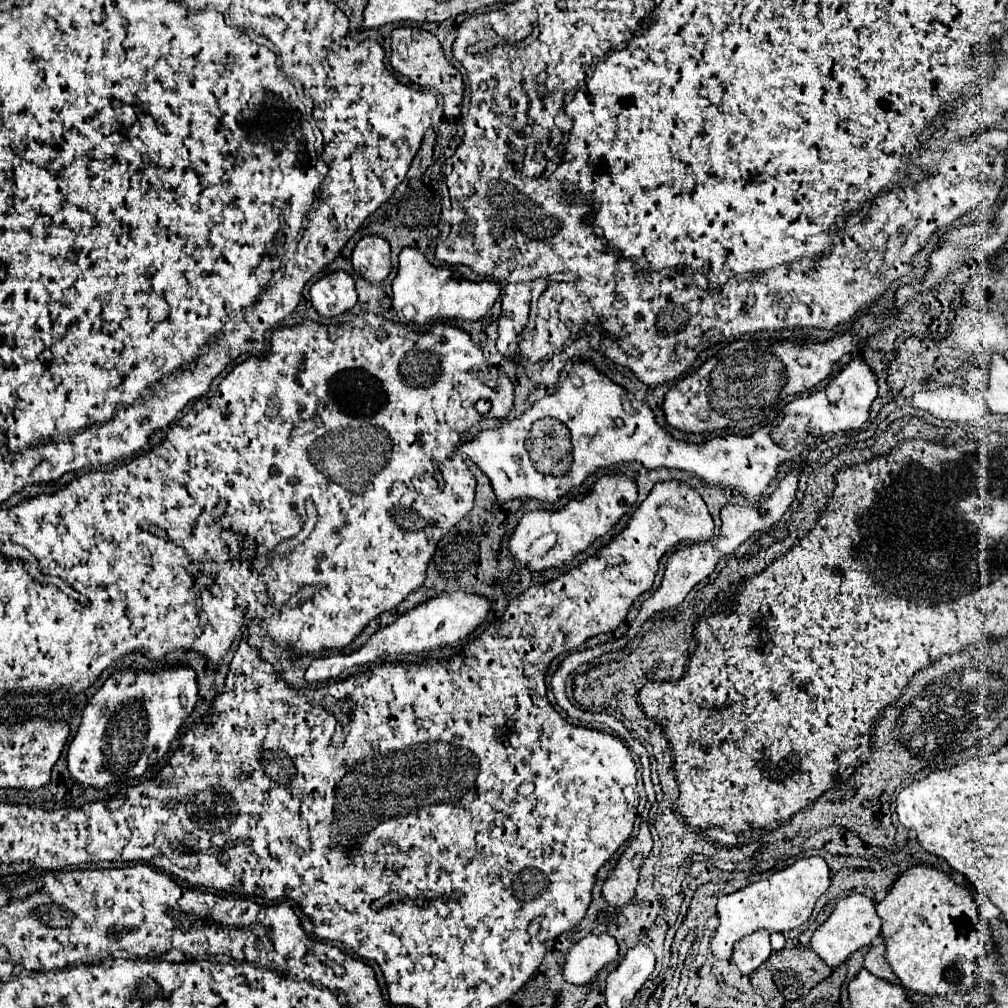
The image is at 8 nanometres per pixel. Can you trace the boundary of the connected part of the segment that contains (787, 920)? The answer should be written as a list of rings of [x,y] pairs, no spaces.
[[[810,856],[794,862],[792,866],[760,882],[754,882],[738,892],[722,896],[718,900],[720,924],[714,932],[714,938],[710,940],[712,954],[718,960],[728,960],[732,954],[732,946],[746,934],[752,934],[754,930],[760,930],[760,928],[766,928],[772,932],[788,932],[802,926],[812,914],[816,900],[828,890],[828,886],[830,886],[830,868],[820,856]]]

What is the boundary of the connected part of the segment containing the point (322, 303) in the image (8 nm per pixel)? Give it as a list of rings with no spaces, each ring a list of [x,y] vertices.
[[[330,272],[310,288],[312,306],[326,318],[334,318],[356,304],[354,278],[348,272]]]

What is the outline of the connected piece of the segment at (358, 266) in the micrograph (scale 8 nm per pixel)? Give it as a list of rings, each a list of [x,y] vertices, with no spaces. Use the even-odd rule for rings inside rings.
[[[376,234],[364,236],[358,240],[352,252],[354,272],[360,274],[368,282],[382,282],[392,266],[390,266],[390,244]]]

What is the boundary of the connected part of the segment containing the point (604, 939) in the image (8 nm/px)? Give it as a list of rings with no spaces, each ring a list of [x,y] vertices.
[[[590,934],[576,942],[564,960],[562,978],[570,984],[590,982],[606,964],[616,960],[618,944],[608,934]]]

